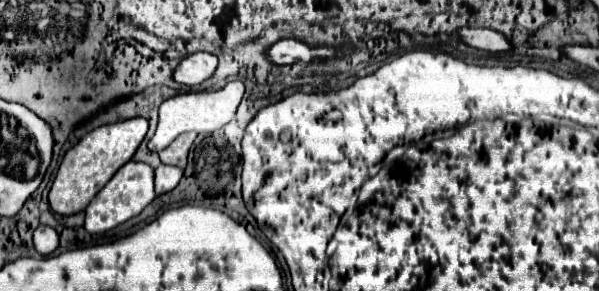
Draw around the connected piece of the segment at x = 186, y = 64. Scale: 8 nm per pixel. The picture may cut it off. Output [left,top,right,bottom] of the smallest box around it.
[172,52,218,86]

